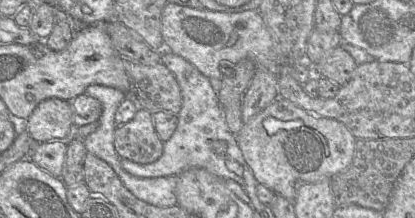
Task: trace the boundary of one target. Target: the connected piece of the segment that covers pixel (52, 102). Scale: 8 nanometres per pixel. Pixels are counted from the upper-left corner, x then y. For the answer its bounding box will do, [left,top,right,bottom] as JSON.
[22,98,74,143]

